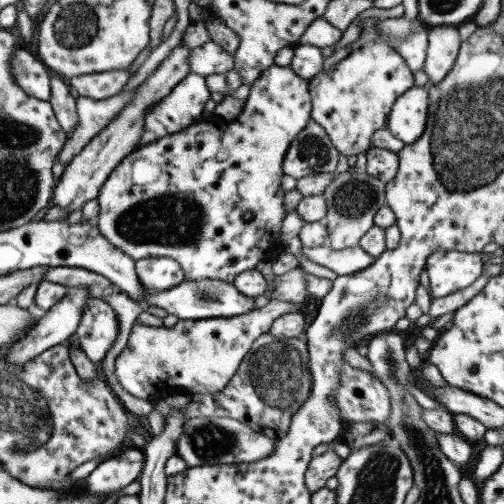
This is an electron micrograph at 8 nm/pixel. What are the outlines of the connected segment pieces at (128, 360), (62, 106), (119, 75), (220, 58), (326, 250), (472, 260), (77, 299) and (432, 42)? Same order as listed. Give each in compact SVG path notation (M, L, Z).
M270 300L264 307L254 309L235 317L210 317L203 319L178 319L171 328L162 326L142 325L138 321L133 324L129 341L126 348L122 350L114 363L115 375L121 384L132 396L150 400L158 398L159 401L166 400L166 389L174 387L179 389L175 395L168 396L190 396L195 394L215 393L222 390L230 379L236 374L244 356L248 354L253 342L264 333L268 333L272 323L282 315L302 310L304 304L293 302L282 302L281 300Z
M50 72L51 98L49 104L52 106L54 116L66 136L72 134L78 123L77 100L70 94L65 79L58 73Z
M120 69L76 76L70 81L70 85L79 96L100 100L119 94L130 79L130 70Z
M212 40L190 51L190 72L200 76L206 77L212 74L226 74L234 68L234 65L233 54L224 50Z
M326 242L324 245L314 248L303 246L302 250L309 260L317 262L320 266L326 266L332 272L336 272L338 276L344 277L368 268L375 261L375 256L368 254L360 246L332 250Z
M436 249L425 264L432 298L451 295L470 286L484 272L483 253Z
M70 287L66 296L59 300L50 310L47 310L37 320L36 326L15 342L11 350L7 352L6 361L12 363L12 365L22 367L22 365L27 364L32 359L36 359L36 356L40 355L41 352L48 351L49 348L55 347L57 344L66 343L70 336L76 333L88 297L94 296L89 296L87 288Z
M449 25L430 27L428 46L423 71L430 79L430 85L436 85L454 66L460 44L458 28Z

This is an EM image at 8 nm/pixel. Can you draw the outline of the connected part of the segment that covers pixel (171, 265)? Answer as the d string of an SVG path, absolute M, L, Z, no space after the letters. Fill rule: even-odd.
M170 257L137 260L135 271L147 293L170 290L185 279L180 263Z

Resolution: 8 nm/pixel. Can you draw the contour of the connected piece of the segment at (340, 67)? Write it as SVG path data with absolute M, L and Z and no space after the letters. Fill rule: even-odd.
M382 40L368 42L309 81L311 120L320 124L338 154L345 157L364 154L372 147L374 132L386 128L395 100L413 85L413 72L396 49Z

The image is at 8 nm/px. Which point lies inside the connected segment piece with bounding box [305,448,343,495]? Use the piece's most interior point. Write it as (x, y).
(323, 467)

